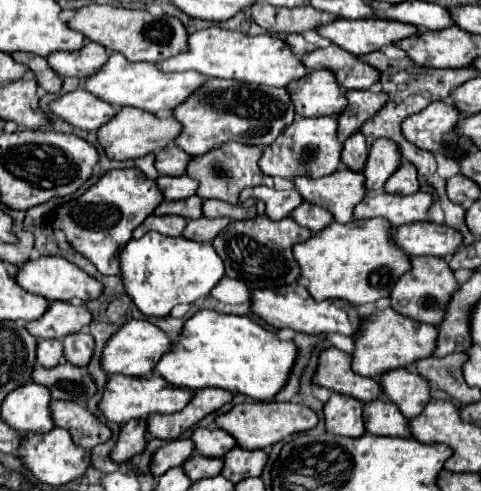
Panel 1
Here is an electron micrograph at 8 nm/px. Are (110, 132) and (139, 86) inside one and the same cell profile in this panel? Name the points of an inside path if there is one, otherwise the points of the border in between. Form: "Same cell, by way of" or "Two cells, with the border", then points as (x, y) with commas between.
Two cells, with the border (117, 109), (122, 106), (133, 106), (134, 108), (141, 108), (146, 112), (150, 112), (150, 114), (164, 115)

